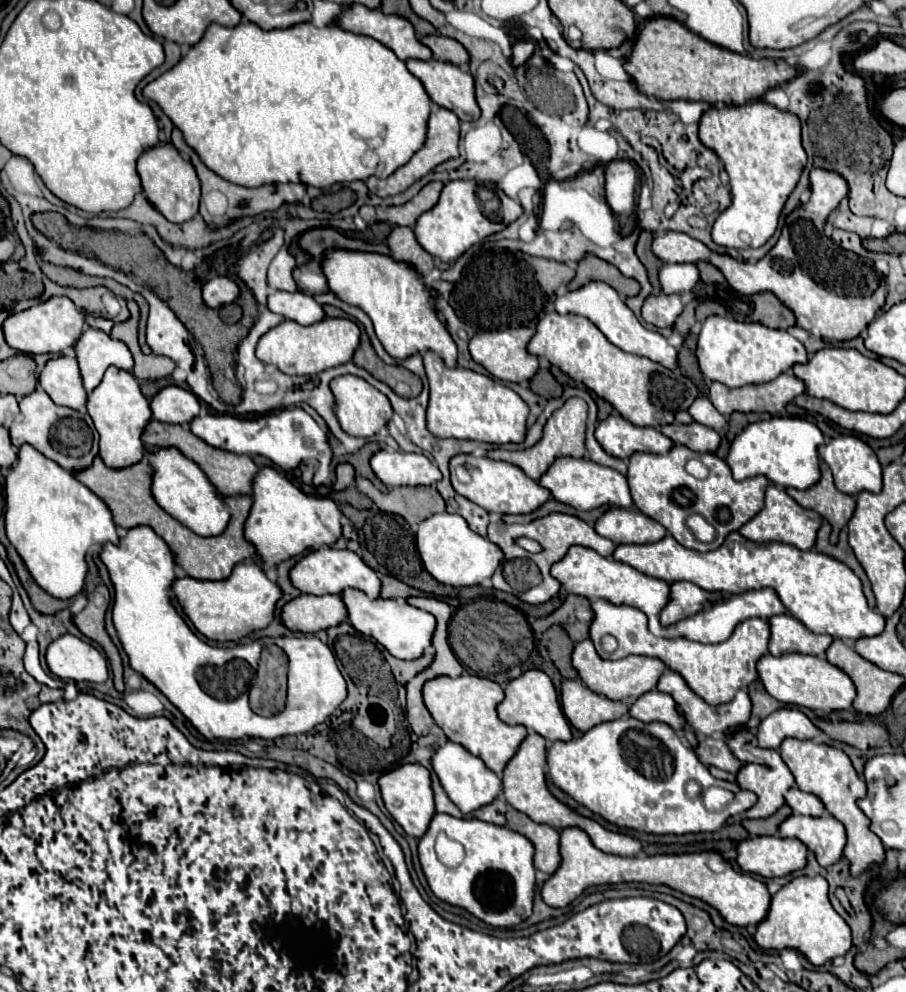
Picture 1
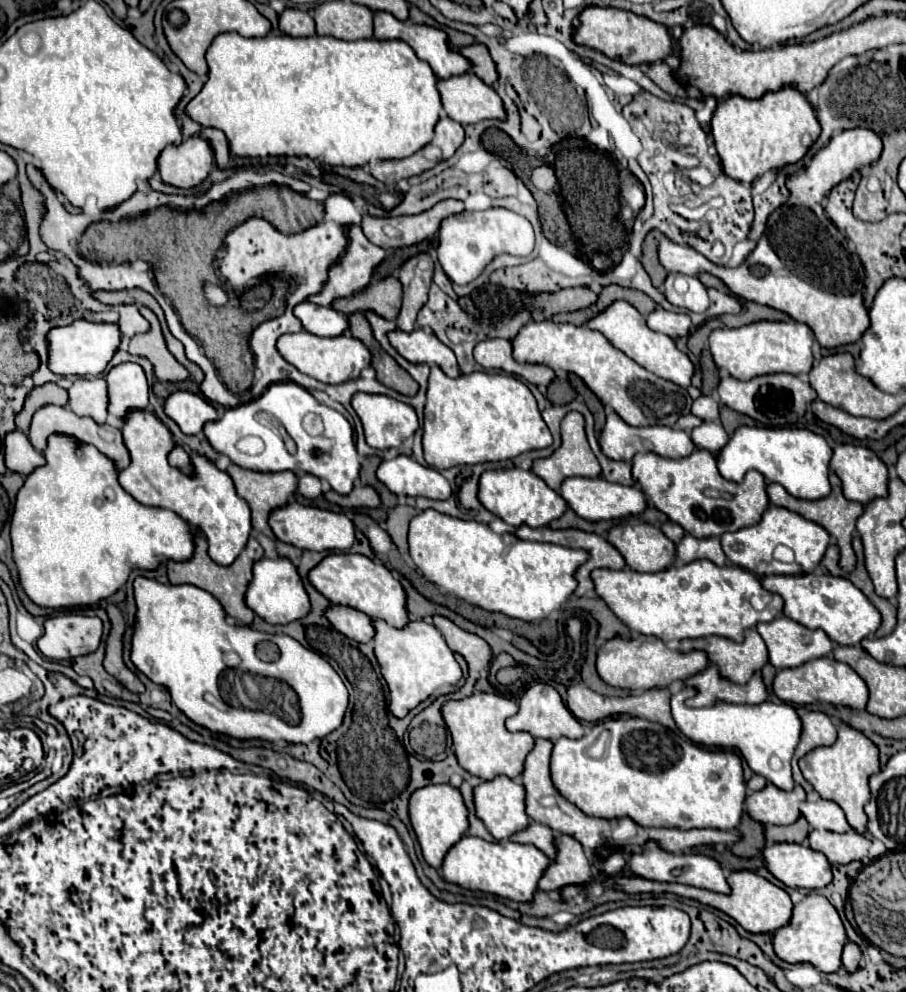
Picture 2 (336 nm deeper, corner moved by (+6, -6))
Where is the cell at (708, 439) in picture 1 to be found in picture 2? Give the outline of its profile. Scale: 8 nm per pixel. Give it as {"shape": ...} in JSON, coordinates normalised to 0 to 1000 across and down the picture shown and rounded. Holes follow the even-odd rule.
{"shape":[[[776,424],[772,430],[765,432],[763,443],[772,453],[780,453],[785,457],[794,457],[805,445],[800,432],[791,424]]]}

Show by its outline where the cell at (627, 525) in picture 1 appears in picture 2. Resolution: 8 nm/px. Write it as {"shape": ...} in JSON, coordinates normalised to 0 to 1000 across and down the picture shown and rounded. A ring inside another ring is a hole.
{"shape":[[[685,527],[674,531],[670,545],[701,576],[732,576],[745,564],[745,549],[719,527]]]}

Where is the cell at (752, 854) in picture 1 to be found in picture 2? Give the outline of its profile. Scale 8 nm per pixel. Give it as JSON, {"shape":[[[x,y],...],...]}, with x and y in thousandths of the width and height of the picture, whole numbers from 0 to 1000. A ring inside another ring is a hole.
{"shape":[[[844,852],[842,864],[849,880],[853,880],[869,894],[906,896],[917,888],[917,872],[913,864],[891,852]]]}

